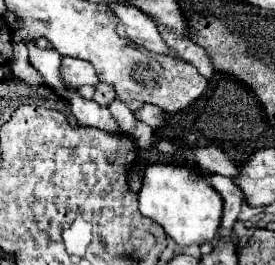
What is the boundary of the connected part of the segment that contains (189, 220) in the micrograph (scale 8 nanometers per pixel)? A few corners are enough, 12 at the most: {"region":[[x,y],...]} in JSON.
{"region":[[144,169],[140,213],[182,247],[218,233],[222,197],[202,173]]}

